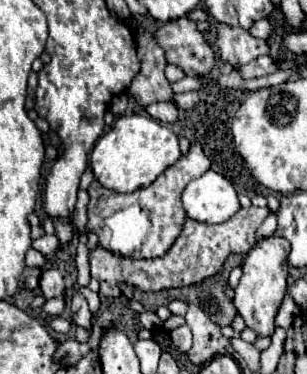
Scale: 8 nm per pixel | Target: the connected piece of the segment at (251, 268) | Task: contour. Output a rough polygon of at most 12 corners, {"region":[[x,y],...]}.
{"region":[[283,237],[243,261],[233,305],[257,337],[271,337],[287,291]]}

